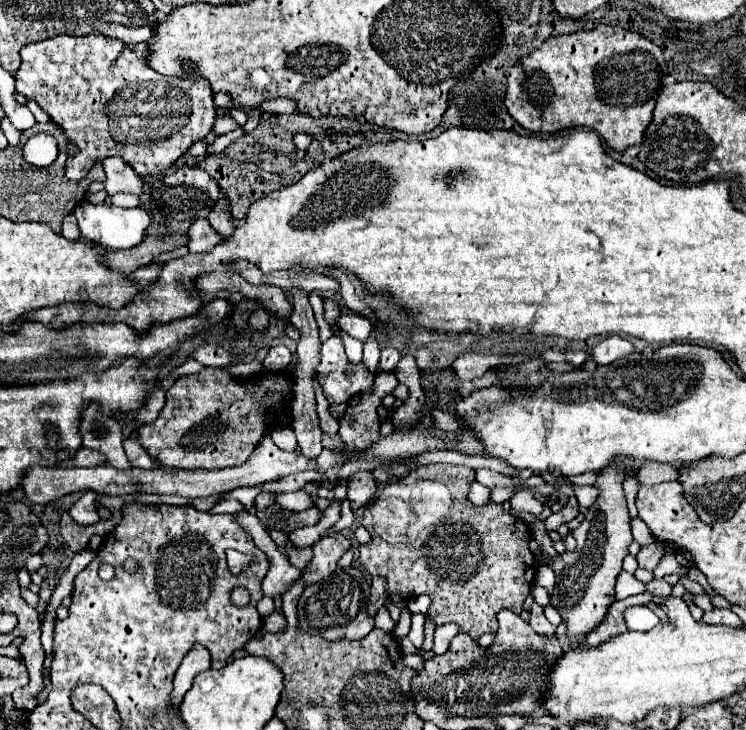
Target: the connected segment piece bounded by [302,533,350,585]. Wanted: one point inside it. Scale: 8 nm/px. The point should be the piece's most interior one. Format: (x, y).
(327, 551)

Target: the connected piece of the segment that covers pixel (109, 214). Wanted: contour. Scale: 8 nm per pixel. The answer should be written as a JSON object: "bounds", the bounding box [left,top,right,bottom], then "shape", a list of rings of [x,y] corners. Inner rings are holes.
{"bounds":[74,201,152,249],"shape":[[[82,201],[76,209],[74,215],[78,219],[78,227],[80,227],[80,235],[88,241],[96,241],[100,243],[104,249],[130,249],[134,245],[138,245],[144,237],[146,227],[150,225],[152,217],[142,209],[142,207],[134,207],[134,209],[122,209],[122,207],[114,207],[114,205],[94,205],[88,201]]]}

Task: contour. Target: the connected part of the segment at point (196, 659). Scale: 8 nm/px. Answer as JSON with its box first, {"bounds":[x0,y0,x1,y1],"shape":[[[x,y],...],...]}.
{"bounds":[172,643,210,707],"shape":[[[196,643],[188,653],[186,657],[182,659],[178,671],[176,671],[176,677],[174,677],[174,691],[172,691],[172,705],[178,707],[184,693],[190,689],[192,685],[192,679],[200,673],[200,671],[206,671],[210,669],[210,651]]]}

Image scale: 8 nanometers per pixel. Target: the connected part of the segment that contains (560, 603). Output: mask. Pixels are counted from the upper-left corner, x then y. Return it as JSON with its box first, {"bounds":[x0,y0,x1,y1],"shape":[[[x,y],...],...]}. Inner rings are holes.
{"bounds":[548,461,632,649],"shape":[[[612,461],[608,469],[598,473],[594,487],[600,491],[598,499],[588,507],[584,521],[574,531],[578,541],[578,551],[562,553],[556,559],[548,557],[548,565],[552,565],[556,573],[556,589],[550,595],[550,605],[558,609],[562,621],[566,623],[566,635],[570,641],[570,649],[580,649],[584,639],[600,621],[604,621],[608,607],[614,601],[614,583],[618,573],[622,571],[622,559],[628,555],[628,545],[632,541],[630,533],[630,517],[626,509],[626,497],[622,483],[626,479],[626,465],[622,461]]]}

